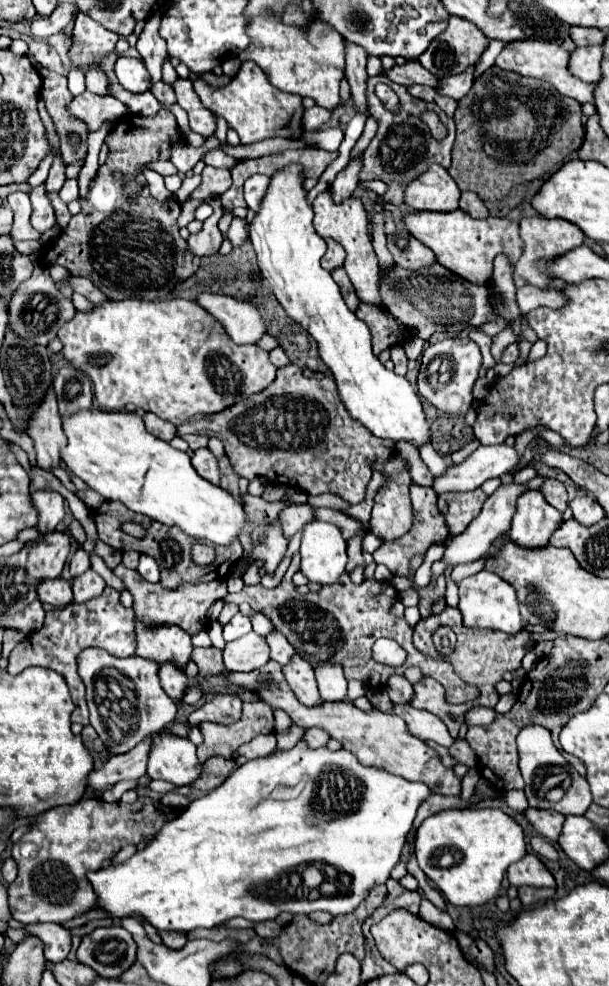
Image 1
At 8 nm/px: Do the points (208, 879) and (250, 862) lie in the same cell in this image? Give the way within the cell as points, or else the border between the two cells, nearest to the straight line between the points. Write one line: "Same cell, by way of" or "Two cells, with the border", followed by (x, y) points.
Same cell, by way of (230, 870)

